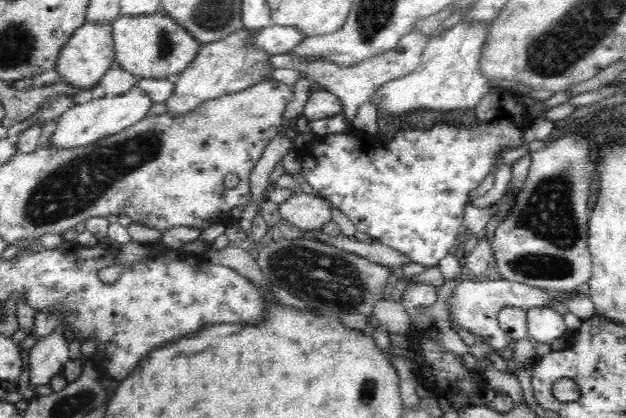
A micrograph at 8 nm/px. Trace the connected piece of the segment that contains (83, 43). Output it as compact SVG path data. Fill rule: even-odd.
M85 23L79 26L60 49L54 69L59 80L82 90L90 90L98 86L104 74L115 63L115 48L113 47L113 34L111 23Z

